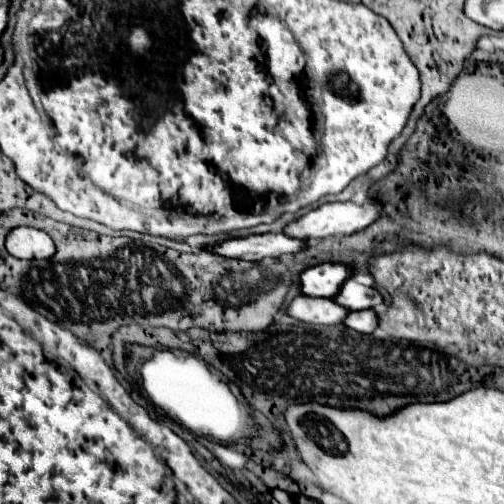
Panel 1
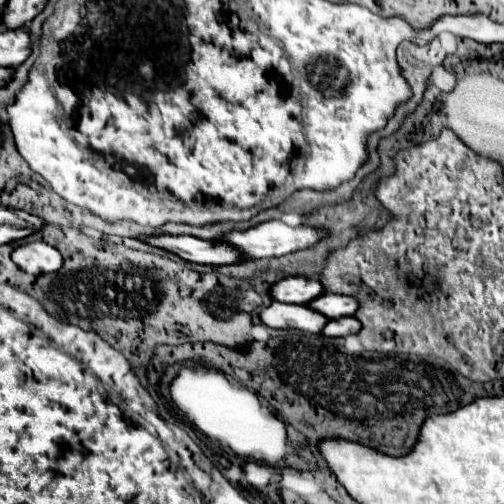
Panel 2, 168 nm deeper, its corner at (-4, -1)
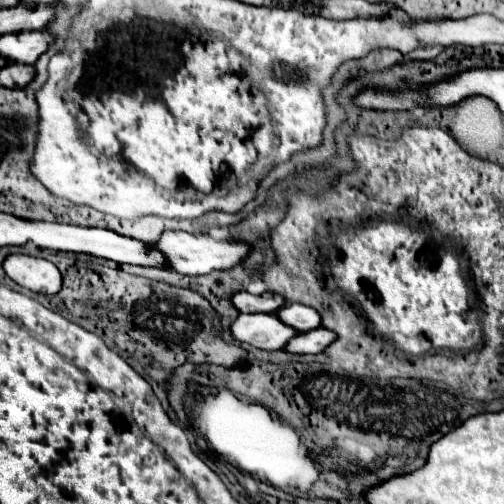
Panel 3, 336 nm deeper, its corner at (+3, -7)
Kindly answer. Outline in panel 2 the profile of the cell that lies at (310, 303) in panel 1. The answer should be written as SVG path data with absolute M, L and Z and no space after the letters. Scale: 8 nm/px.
M271 303L259 313L259 319L271 329L299 329L307 333L319 333L327 321L321 313L313 313L305 305L287 303Z

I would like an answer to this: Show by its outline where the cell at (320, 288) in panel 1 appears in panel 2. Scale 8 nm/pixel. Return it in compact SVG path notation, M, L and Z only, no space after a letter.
M289 277L269 287L269 295L273 301L293 303L293 305L305 305L307 301L313 301L321 293L323 289L319 289L319 283L315 279L305 279L305 277Z

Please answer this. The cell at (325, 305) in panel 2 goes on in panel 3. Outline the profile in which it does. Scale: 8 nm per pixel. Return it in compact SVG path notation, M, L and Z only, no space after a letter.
M298 303L284 305L276 315L286 325L290 325L290 327L302 331L302 333L320 327L320 313L312 311L312 307L304 307L304 305L298 305Z

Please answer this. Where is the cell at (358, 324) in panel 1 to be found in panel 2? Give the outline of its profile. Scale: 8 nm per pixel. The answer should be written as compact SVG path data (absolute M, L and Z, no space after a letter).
M341 317L335 321L327 321L327 325L323 327L323 337L347 337L359 331L359 321L355 321L355 317Z

